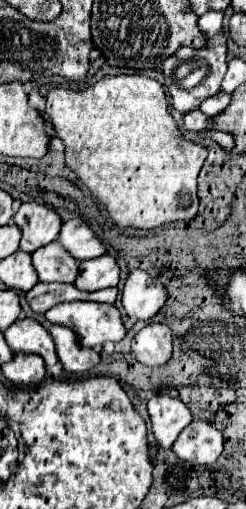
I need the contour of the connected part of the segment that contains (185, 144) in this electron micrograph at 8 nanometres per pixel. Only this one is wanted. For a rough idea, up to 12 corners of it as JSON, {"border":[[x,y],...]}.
{"border":[[162,84],[52,88],[66,164],[116,226],[198,214],[206,148]]}

